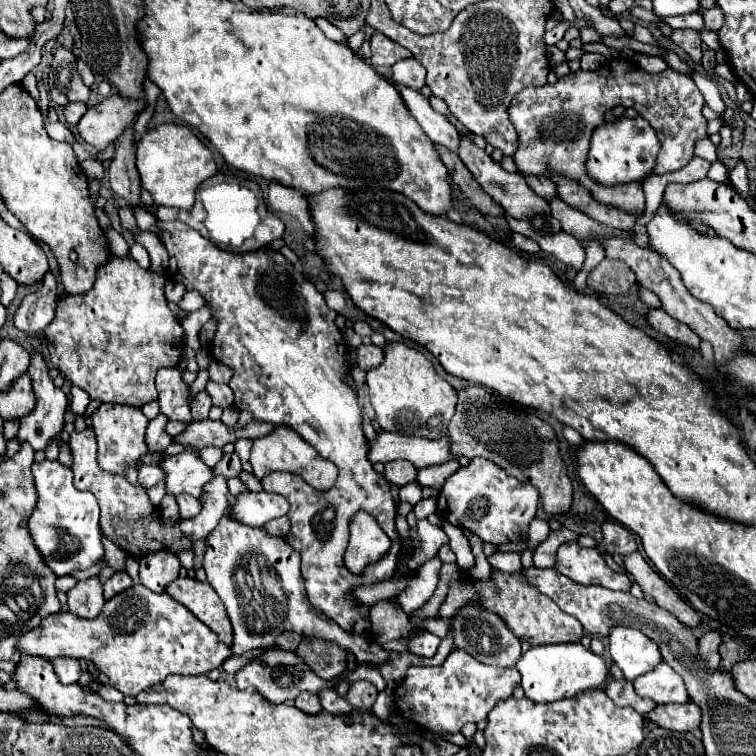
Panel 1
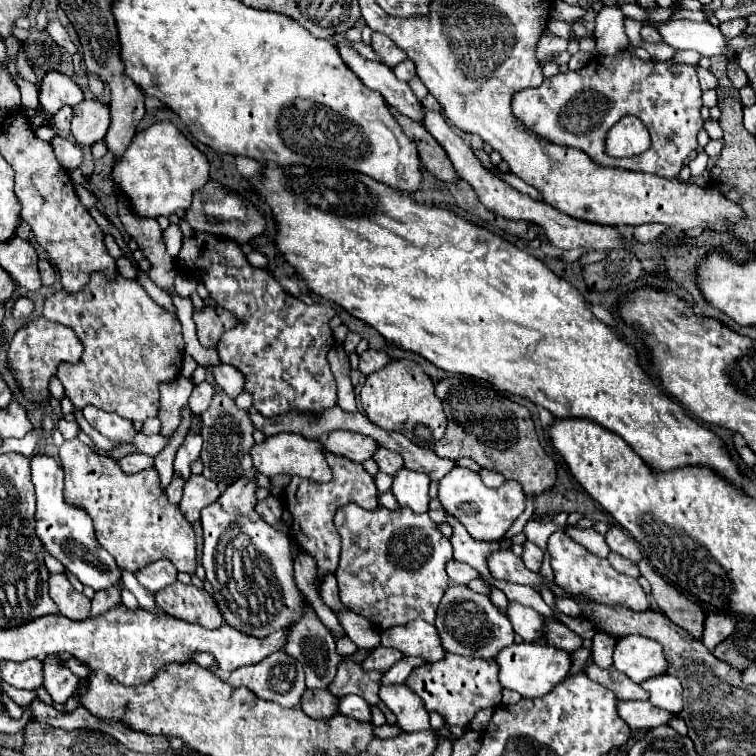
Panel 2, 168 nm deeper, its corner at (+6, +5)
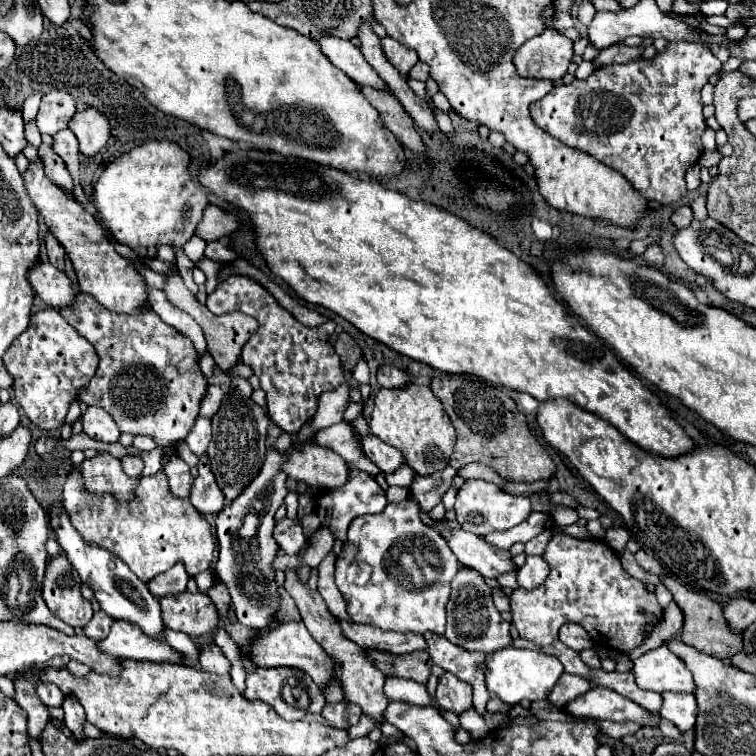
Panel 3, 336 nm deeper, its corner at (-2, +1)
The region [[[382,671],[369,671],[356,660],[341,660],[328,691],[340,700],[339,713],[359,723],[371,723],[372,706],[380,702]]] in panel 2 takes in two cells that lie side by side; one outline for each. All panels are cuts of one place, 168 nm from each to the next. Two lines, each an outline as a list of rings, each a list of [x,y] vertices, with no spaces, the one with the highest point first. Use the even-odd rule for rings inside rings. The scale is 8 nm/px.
[[[341,660],[337,665],[337,673],[328,691],[339,700],[346,695],[357,695],[368,704],[374,706],[380,702],[379,691],[382,671],[369,671],[356,660]]]
[[[346,695],[340,700],[339,713],[359,723],[371,723],[372,705],[357,695]]]

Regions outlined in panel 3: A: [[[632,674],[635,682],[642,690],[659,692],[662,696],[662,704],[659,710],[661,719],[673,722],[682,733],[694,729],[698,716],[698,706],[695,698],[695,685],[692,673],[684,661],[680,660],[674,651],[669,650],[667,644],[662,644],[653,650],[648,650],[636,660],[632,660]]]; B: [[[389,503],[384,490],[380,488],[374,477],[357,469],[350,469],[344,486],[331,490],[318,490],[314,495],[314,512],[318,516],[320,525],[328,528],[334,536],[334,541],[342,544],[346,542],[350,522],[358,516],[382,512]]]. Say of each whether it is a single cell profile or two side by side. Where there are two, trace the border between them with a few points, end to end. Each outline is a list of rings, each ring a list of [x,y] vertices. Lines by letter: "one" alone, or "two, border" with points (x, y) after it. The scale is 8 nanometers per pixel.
A: two, border (661, 693), (667, 690), (688, 692), (694, 695)
B: one

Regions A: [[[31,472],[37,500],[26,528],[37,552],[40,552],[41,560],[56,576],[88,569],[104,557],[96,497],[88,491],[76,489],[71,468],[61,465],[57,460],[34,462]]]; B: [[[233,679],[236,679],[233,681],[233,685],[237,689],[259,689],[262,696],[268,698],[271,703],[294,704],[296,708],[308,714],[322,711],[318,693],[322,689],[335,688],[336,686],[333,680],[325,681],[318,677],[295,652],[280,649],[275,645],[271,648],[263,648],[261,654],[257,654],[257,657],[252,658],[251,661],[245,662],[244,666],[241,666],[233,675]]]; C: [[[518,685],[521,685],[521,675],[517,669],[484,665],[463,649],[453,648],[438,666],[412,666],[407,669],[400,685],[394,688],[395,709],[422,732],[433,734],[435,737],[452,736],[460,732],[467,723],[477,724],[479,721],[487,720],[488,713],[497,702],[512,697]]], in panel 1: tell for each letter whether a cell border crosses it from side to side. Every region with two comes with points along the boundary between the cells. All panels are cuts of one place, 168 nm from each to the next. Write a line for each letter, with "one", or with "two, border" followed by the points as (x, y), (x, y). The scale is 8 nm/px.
A: one
B: two, border (317, 694), (304, 690), (295, 698), (293, 703)
C: one

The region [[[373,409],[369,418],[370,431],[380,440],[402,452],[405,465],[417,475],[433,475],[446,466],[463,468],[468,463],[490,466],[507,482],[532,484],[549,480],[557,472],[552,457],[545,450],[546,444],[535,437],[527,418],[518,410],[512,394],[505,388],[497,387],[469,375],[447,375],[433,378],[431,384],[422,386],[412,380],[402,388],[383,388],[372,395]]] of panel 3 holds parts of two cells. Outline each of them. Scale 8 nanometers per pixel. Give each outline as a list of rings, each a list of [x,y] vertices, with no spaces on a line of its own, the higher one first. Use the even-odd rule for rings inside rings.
[[[447,374],[433,378],[429,388],[442,401],[456,429],[456,445],[449,461],[452,468],[473,462],[486,464],[506,483],[532,484],[555,475],[557,468],[545,450],[546,444],[532,434],[526,416],[518,410],[508,390],[473,376]]]
[[[412,380],[402,388],[383,388],[372,395],[373,409],[369,418],[370,431],[380,440],[402,452],[405,465],[417,475],[433,475],[449,465],[454,451],[457,433],[447,416],[442,401],[431,388]]]

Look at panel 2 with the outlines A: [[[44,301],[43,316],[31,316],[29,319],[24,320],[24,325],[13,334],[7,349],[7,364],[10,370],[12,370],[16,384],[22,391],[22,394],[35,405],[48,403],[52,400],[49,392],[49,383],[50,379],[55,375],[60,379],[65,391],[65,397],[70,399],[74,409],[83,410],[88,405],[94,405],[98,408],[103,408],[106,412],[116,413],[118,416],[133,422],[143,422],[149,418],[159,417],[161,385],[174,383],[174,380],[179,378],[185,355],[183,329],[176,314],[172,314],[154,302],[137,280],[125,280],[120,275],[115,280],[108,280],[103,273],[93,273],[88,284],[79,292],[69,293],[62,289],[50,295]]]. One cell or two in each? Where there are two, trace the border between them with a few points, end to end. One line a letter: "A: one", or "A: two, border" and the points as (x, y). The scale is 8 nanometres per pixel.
A: two, border (43, 317), (67, 325), (83, 346), (79, 359), (75, 363), (63, 362), (55, 374)

